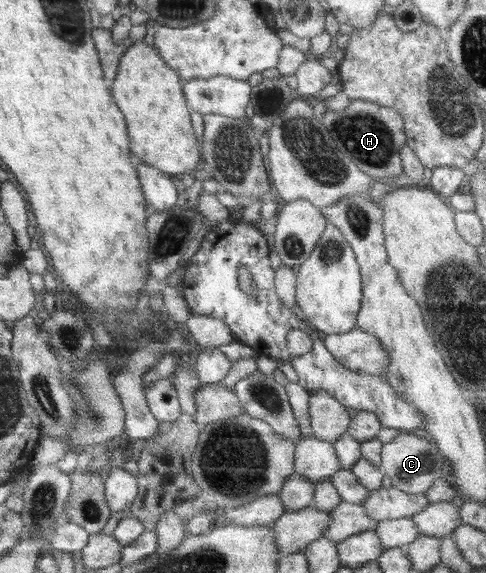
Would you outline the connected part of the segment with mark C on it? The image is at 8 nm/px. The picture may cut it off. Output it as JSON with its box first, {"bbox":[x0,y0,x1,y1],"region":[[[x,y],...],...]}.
{"bbox":[377,431,446,494],"region":[[[399,431],[393,440],[381,444],[377,469],[390,479],[395,489],[405,493],[423,494],[429,489],[434,479],[445,475],[446,467],[446,459],[439,453],[435,444],[414,434]]]}

